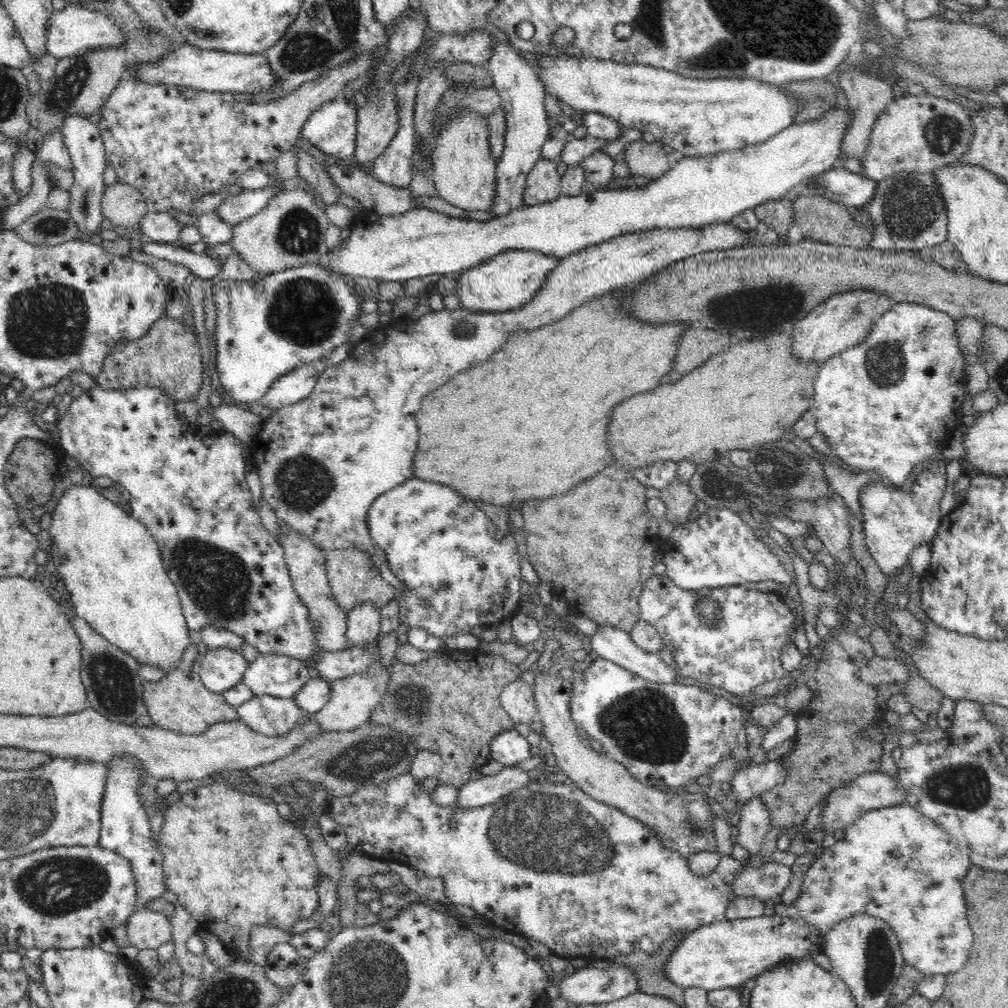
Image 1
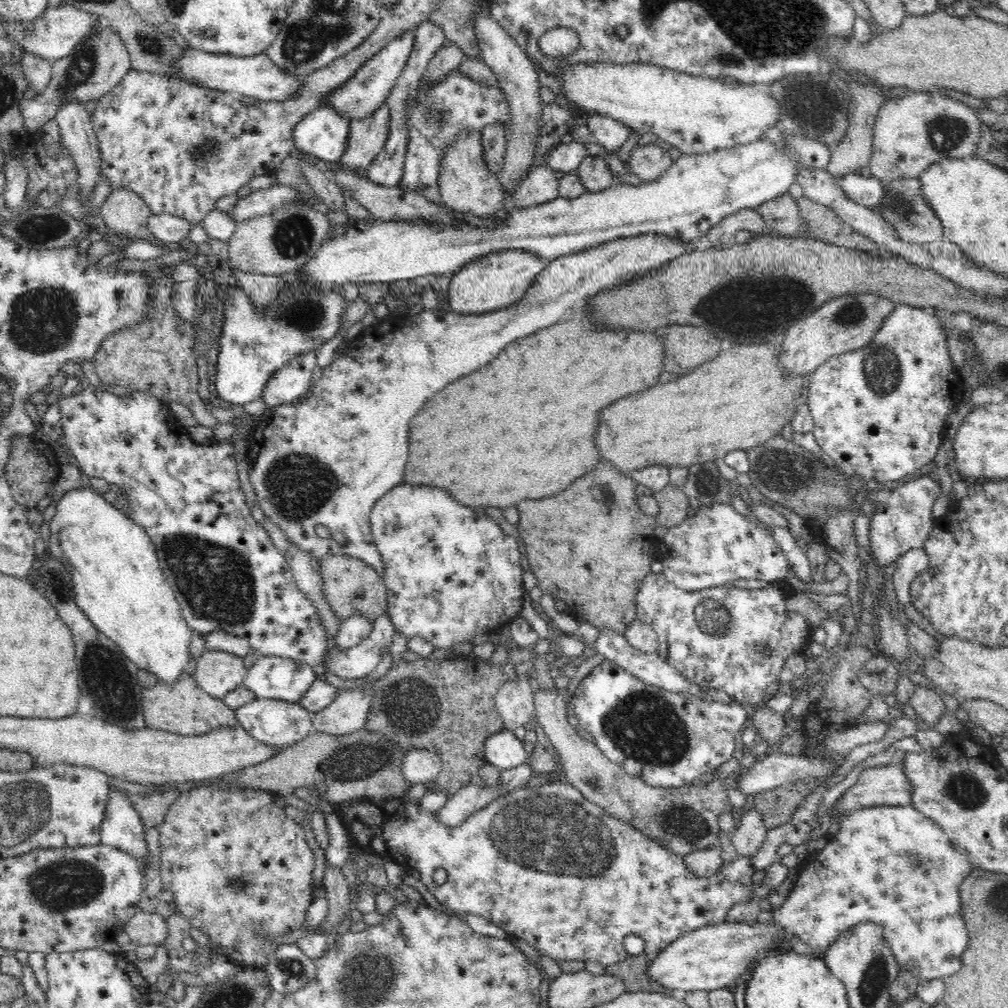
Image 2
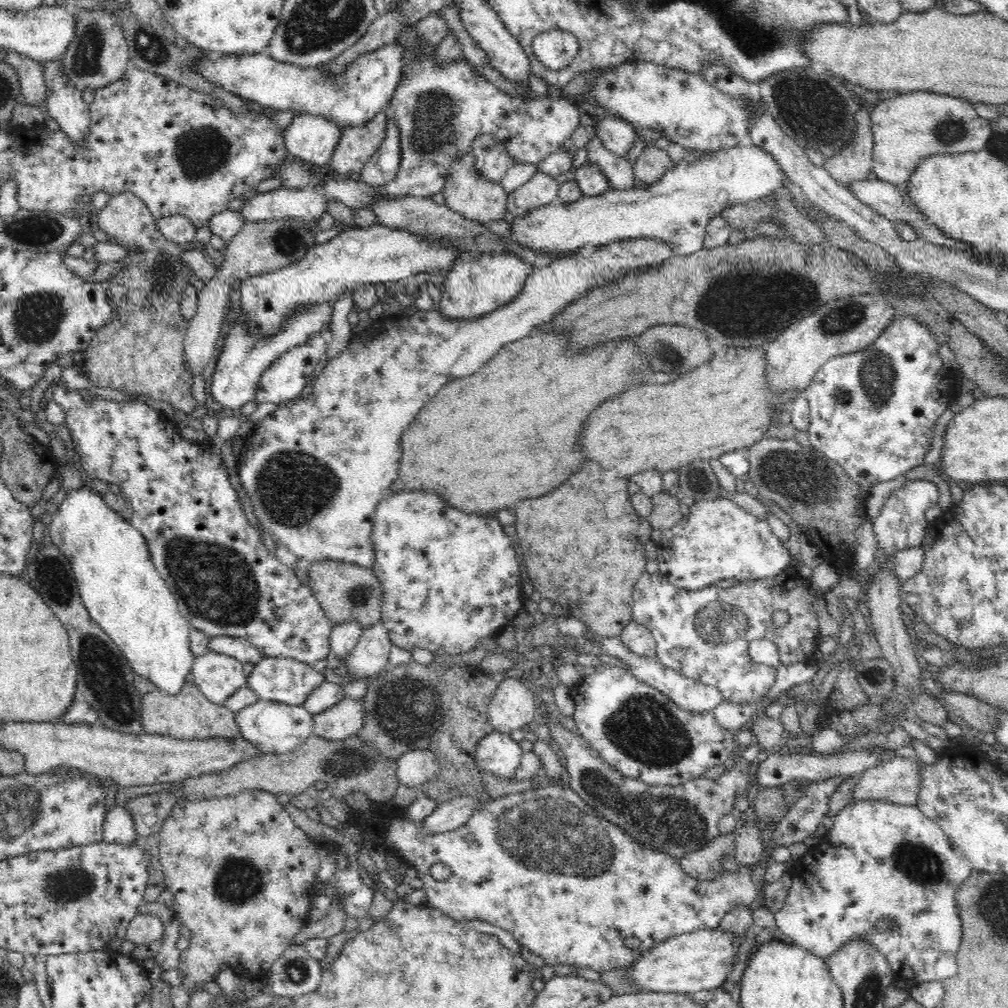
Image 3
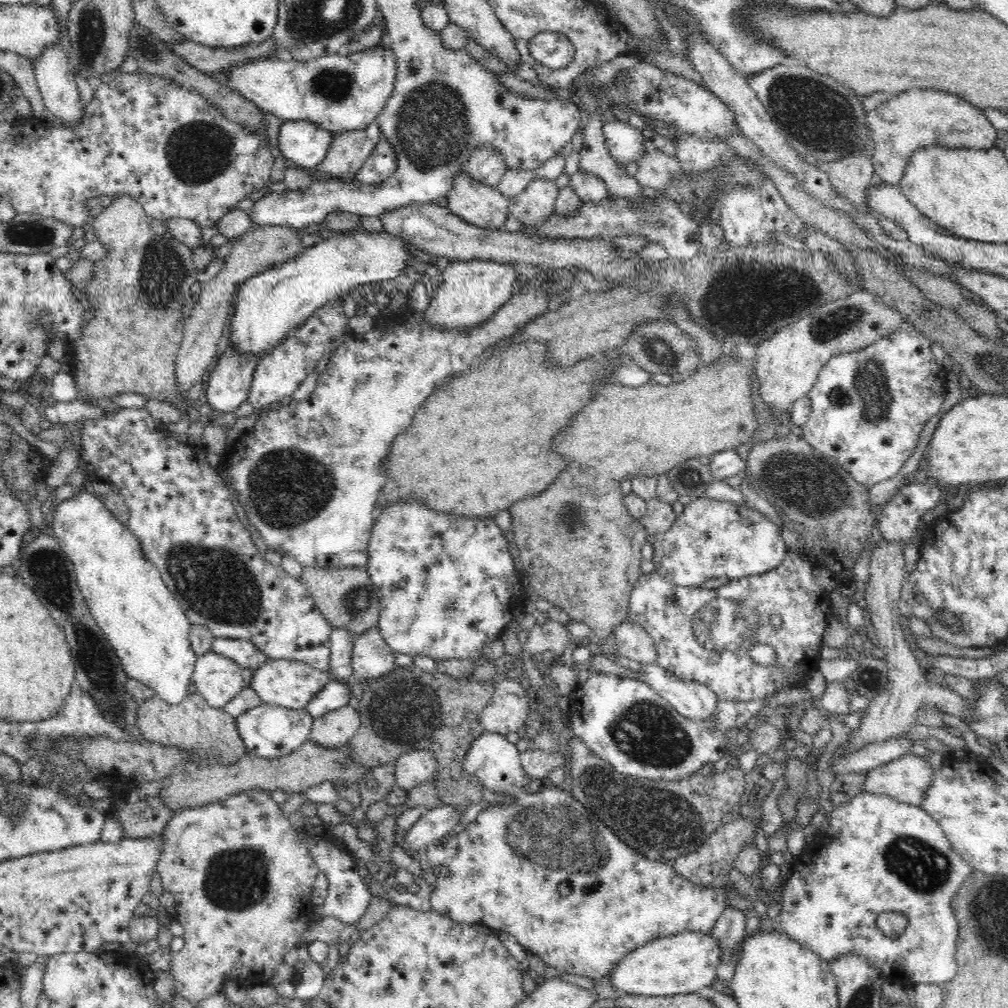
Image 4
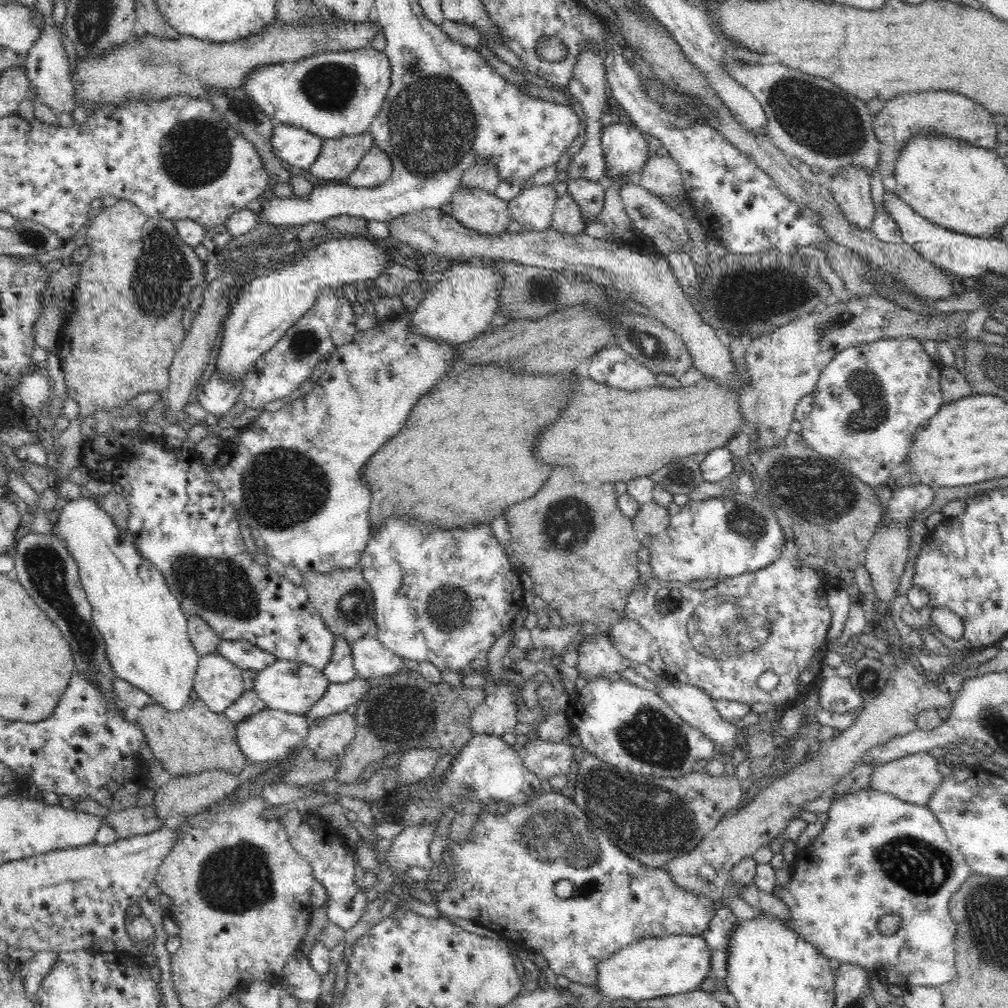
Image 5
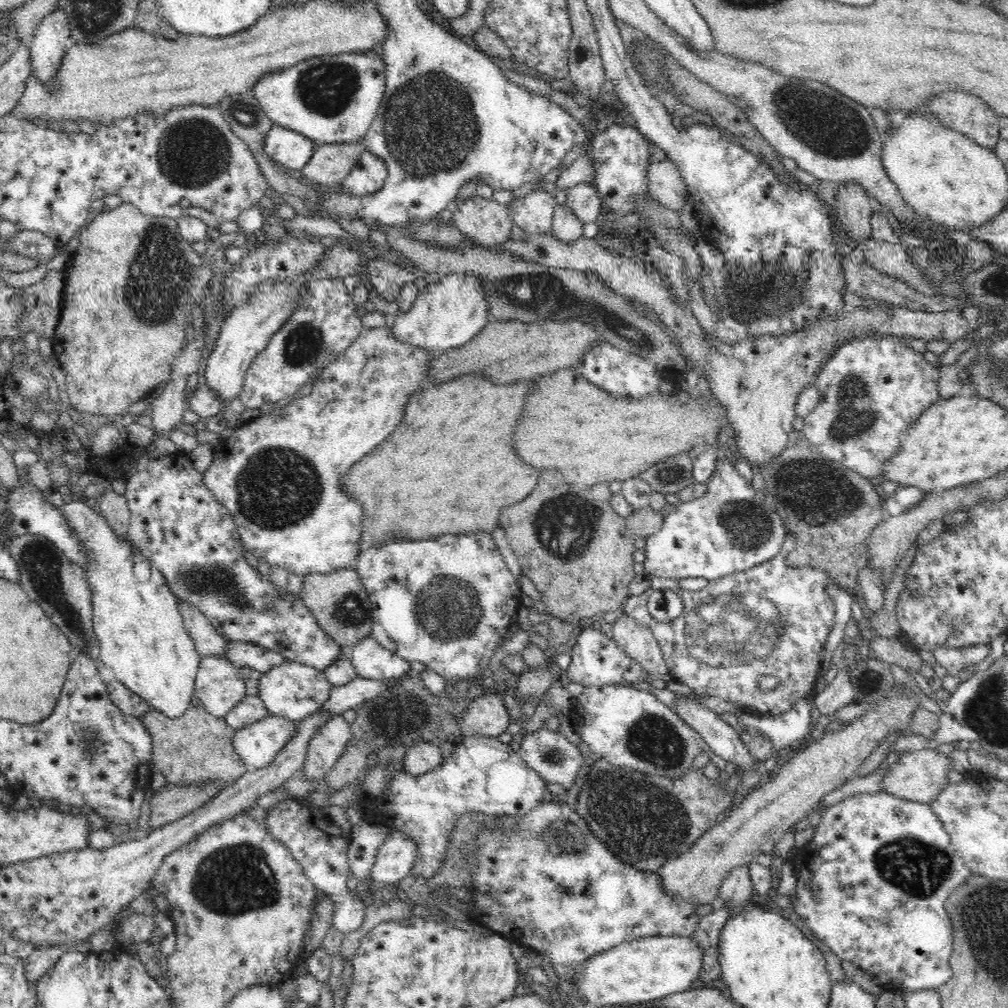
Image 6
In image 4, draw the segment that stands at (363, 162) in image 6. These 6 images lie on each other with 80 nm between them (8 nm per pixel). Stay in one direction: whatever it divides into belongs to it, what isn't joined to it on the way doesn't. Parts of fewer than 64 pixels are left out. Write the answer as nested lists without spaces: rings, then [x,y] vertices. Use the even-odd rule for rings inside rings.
[[[382,138],[352,179],[359,185],[380,185],[394,176],[396,169],[396,153],[390,143]]]

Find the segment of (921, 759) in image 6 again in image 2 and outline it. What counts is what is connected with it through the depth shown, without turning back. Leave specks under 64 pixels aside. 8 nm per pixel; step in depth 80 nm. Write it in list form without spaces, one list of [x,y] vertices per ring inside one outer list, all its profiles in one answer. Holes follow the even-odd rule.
[[[888,763],[888,765],[878,764],[877,766],[866,767],[859,775],[857,782],[852,785],[833,805],[834,820],[839,822],[839,818],[847,815],[856,809],[866,807],[888,806],[899,807],[910,805],[912,802],[912,785],[908,781],[904,764]]]

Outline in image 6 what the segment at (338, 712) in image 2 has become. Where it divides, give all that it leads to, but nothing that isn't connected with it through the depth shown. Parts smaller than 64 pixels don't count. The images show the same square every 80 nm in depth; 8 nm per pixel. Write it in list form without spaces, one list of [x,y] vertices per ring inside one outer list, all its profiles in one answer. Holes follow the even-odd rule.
[[[332,715],[308,744],[307,758],[300,772],[308,780],[322,780],[332,770],[352,738],[350,724],[342,715]]]

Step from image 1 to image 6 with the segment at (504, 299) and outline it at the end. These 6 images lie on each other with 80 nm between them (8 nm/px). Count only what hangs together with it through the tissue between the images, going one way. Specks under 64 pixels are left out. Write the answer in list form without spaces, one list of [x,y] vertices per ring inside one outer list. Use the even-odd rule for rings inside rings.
[[[463,272],[446,274],[434,283],[422,285],[412,307],[395,316],[391,335],[400,342],[437,355],[472,340],[489,323],[488,314],[488,298],[479,276]]]

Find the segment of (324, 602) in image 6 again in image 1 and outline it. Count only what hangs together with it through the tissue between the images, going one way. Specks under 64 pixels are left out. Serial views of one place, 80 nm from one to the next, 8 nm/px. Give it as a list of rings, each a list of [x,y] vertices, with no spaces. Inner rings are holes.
[[[330,550],[326,553],[325,567],[332,597],[346,614],[364,604],[372,604],[376,609],[385,608],[396,596],[396,589],[383,578],[371,556],[363,550]]]

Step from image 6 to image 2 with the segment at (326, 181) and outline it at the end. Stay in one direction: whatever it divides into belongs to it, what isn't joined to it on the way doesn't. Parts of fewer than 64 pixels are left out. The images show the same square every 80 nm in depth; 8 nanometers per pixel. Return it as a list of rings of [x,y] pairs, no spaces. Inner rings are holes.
[[[380,104],[380,108],[368,117],[354,120],[350,124],[346,152],[338,161],[344,170],[363,171],[374,161],[384,148],[390,136],[390,109]]]

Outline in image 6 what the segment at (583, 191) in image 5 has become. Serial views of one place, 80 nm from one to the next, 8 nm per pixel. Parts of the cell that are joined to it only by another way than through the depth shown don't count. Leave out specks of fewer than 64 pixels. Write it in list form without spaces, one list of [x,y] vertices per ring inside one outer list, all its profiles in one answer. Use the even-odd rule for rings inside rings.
[[[590,183],[577,185],[567,193],[567,204],[572,212],[583,222],[592,224],[601,213],[601,198]]]

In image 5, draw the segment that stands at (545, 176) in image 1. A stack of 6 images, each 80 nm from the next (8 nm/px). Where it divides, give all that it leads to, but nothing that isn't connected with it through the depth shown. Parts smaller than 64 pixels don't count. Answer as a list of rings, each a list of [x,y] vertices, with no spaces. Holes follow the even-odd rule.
[[[552,184],[526,188],[507,202],[511,220],[520,224],[524,231],[550,229],[557,198]]]

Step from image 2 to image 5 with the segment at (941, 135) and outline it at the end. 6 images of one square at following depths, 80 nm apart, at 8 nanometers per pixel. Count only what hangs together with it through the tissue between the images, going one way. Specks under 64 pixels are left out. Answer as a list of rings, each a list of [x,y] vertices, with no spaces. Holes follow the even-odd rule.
[[[928,91],[928,92],[912,92],[912,94],[904,94],[892,102],[886,102],[880,114],[874,116],[874,127],[876,135],[881,143],[881,158],[880,158],[880,175],[884,177],[886,188],[894,192],[897,188],[896,175],[894,175],[893,168],[902,152],[902,148],[906,146],[906,142],[912,138],[912,135],[923,134],[942,134],[949,136],[953,140],[960,140],[968,142],[973,146],[984,149],[996,149],[998,145],[996,124],[994,123],[994,115],[988,109],[984,108],[982,104],[964,96],[962,93],[952,91]]]

